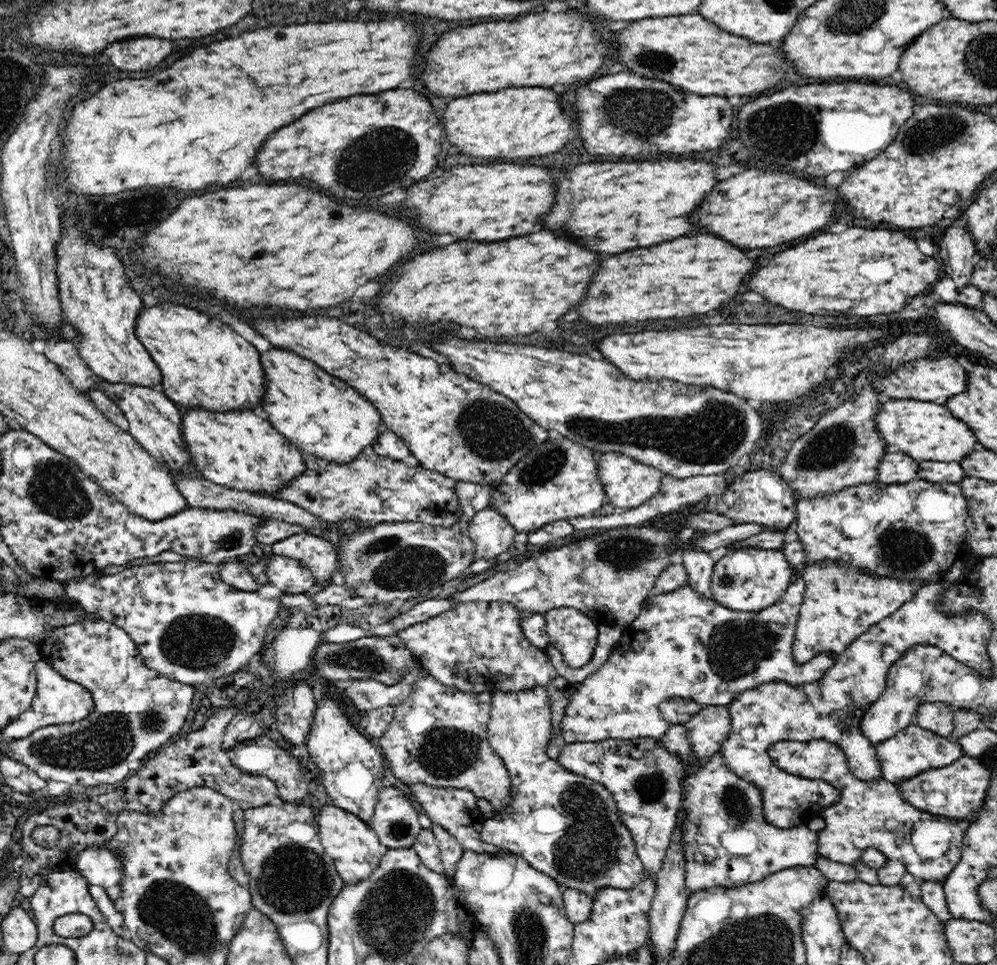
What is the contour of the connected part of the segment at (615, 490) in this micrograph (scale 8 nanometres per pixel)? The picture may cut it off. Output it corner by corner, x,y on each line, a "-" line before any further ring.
619,453
597,454
596,460
598,479
606,493
607,502
612,504
616,510
638,508
659,493
663,473
658,468
640,464
640,462

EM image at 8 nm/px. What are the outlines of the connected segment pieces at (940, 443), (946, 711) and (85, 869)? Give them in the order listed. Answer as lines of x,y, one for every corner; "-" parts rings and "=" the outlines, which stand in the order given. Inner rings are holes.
893,399
883,406
878,416
879,429
892,449
902,449
916,461
958,462
971,457
971,452
981,448
978,434
962,418
956,418
946,405
=
941,702
924,704
917,711
913,723
948,737
954,729
953,715
955,712
952,706
=
104,847
89,848
79,854
77,871
88,879
91,885
103,886
118,902
120,898
120,861

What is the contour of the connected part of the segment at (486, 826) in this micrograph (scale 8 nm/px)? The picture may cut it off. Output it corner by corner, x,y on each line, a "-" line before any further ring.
539,688
538,690
527,693
523,692
522,694
498,693
492,696
492,712
487,725
486,738
488,739
488,744
494,749
494,752
501,758
504,766
508,769
511,784
509,798
506,799
504,808
496,812
494,816
486,818
483,822
480,830
482,840
491,845
494,849
503,849
523,856
534,868
553,876
562,886
581,888
584,892
592,896
598,890
604,888
604,886
632,887
634,883
640,880
640,872
644,868
644,863
640,860
632,835
624,824
622,824
622,821
620,821
616,803
612,800
612,796
609,794
608,790
605,790
598,782
568,772
568,770
564,769
564,767
558,763
557,759
548,756
546,746
548,746
551,730
551,711
548,706
548,697
545,688

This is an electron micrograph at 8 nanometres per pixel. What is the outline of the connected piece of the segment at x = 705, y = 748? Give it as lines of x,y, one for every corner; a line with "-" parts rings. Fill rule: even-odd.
704,706
684,726
687,742
684,778
688,782
707,765
712,756
721,752
731,726
727,706

